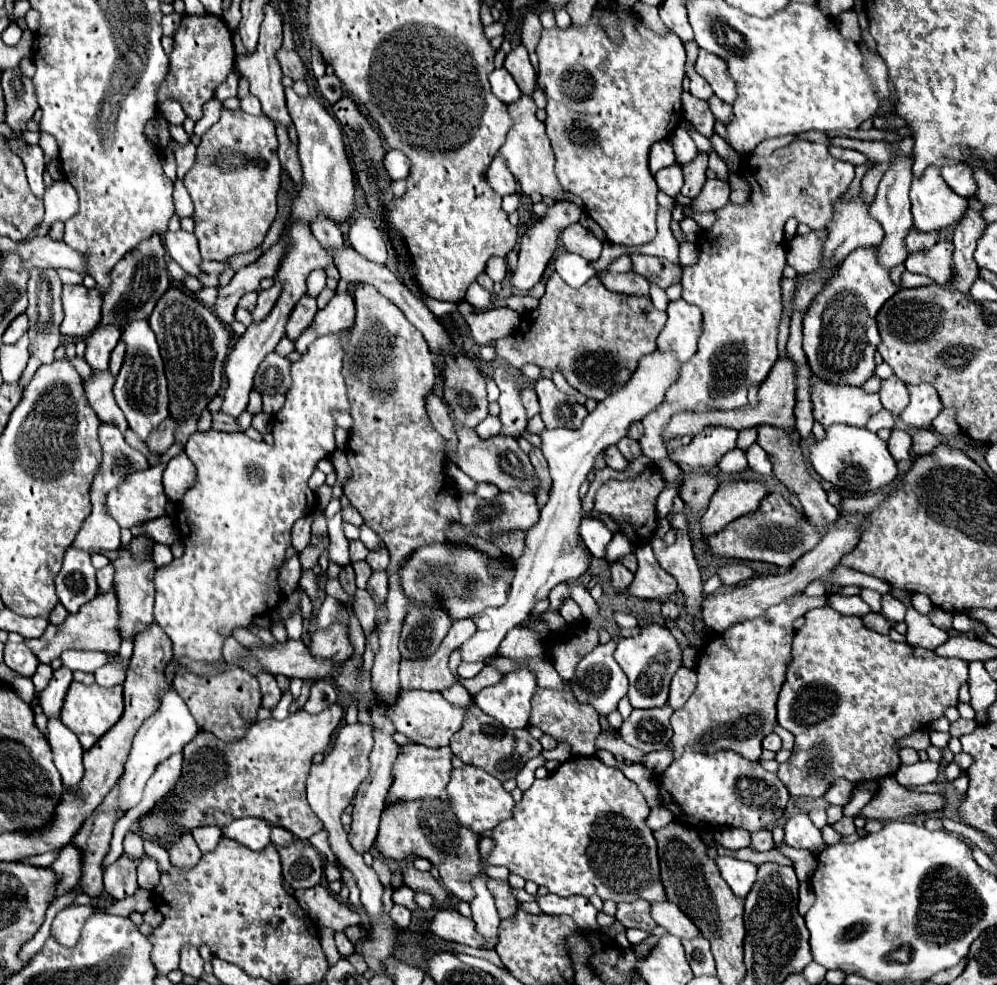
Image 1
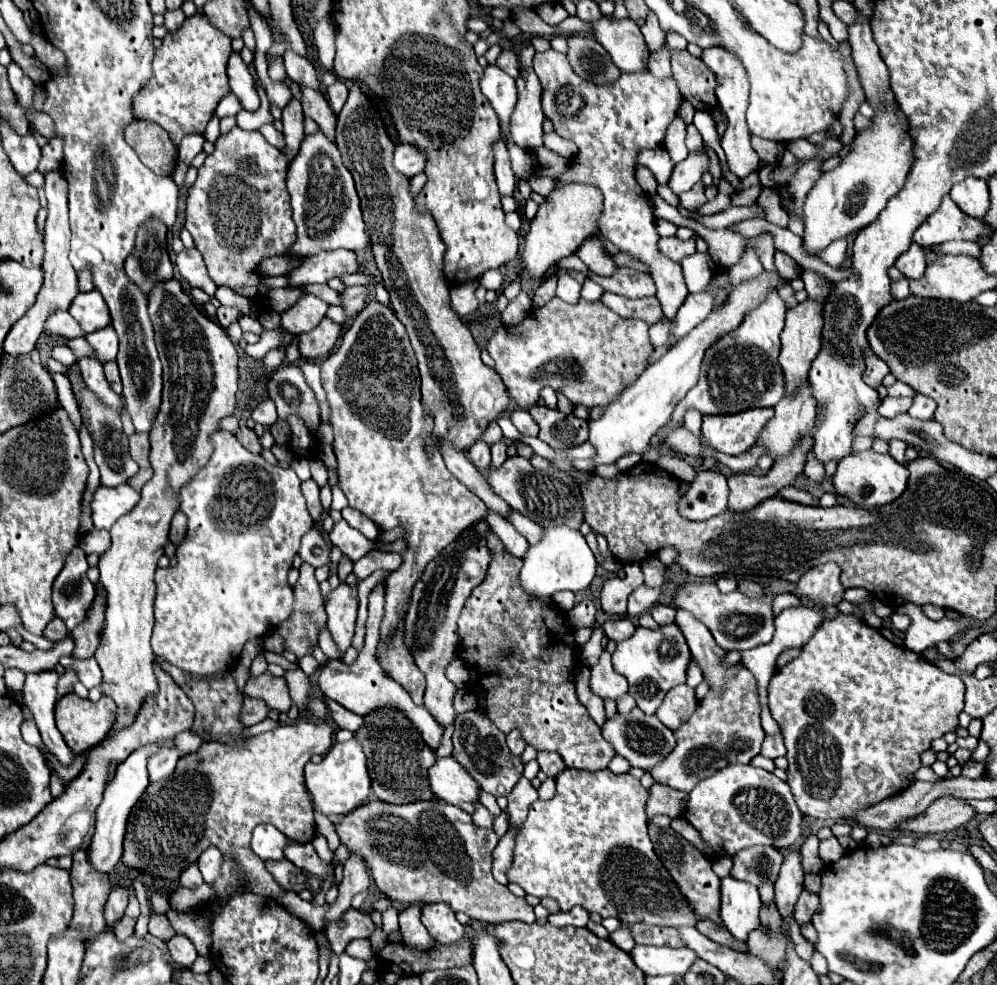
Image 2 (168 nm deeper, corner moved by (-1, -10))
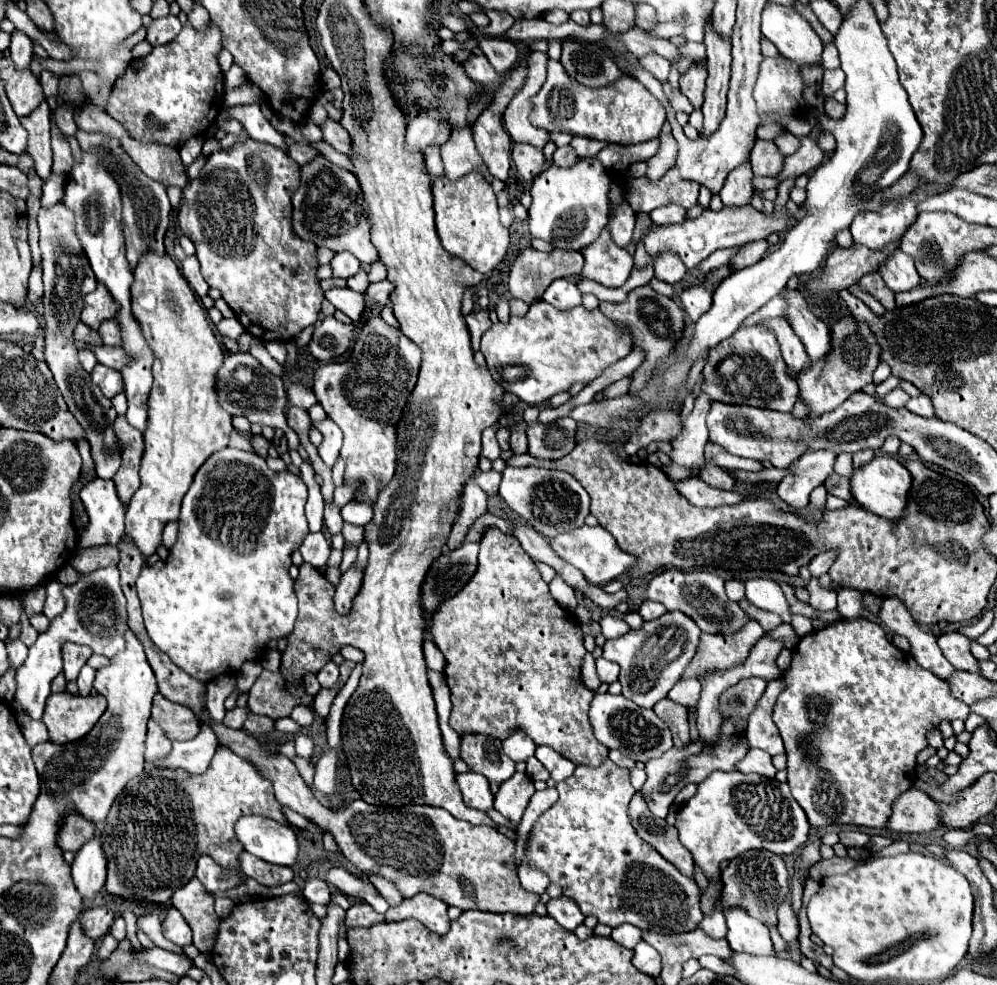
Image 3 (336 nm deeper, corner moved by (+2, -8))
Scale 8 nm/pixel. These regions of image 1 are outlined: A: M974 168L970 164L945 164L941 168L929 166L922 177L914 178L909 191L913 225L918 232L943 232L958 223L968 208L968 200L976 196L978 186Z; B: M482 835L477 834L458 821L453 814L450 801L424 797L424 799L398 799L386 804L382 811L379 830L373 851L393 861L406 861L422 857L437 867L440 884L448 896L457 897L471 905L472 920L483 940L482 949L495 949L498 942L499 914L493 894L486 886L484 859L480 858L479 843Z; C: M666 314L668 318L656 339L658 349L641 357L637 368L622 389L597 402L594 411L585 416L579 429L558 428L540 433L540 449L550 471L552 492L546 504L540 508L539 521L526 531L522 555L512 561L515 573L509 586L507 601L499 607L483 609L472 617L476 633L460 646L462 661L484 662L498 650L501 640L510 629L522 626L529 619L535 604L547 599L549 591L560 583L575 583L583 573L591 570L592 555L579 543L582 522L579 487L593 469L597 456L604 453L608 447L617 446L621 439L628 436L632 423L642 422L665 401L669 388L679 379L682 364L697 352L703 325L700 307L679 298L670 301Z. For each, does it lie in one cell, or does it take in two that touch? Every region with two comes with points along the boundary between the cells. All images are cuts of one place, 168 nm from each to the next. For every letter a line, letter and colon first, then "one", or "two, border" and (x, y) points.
A: two, border (940, 168), (939, 171), (942, 179), (958, 195), (963, 196), (967, 200)
B: two, border (483, 875), (476, 876), (470, 882), (475, 893), (470, 904)
C: two, border (658, 349), (671, 351), (681, 364)

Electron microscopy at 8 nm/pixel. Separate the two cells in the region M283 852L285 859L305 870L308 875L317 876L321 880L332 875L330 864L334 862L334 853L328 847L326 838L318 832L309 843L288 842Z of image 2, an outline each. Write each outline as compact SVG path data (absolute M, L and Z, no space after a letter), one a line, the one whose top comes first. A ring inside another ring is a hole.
M316 833L316 837L314 837L311 842L314 850L318 854L318 857L322 858L323 863L331 864L334 862L333 856L334 853L328 847L326 838L320 835L320 833Z
M290 841L283 852L285 859L292 862L295 867L305 870L308 875L317 876L321 880L332 875L331 865L323 863L311 842L302 844Z

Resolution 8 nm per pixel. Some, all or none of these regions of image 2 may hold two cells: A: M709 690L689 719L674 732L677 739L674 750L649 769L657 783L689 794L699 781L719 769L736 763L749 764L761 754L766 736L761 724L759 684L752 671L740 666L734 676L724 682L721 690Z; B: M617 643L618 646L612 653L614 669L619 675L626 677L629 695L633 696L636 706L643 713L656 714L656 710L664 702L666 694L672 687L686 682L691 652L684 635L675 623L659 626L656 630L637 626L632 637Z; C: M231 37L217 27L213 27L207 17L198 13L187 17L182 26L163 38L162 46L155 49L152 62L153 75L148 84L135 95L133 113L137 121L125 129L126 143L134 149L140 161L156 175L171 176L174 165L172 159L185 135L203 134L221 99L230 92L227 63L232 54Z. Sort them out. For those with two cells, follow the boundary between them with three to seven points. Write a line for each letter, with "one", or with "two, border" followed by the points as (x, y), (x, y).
A: one
B: one
C: two, border (137, 120), (145, 119), (155, 122), (167, 134), (175, 146)

